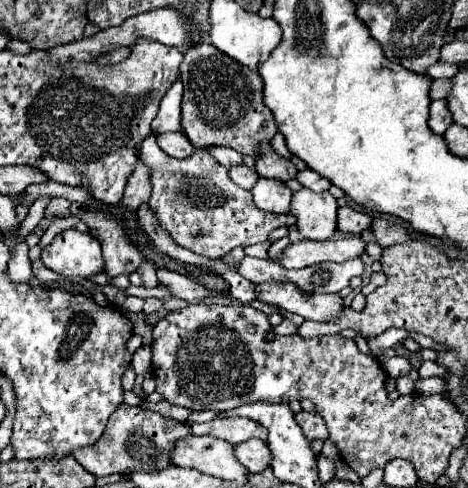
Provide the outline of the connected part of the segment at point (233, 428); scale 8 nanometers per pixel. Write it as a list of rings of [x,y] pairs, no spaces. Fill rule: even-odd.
[[[215,418],[205,424],[191,424],[191,432],[197,436],[203,436],[203,434],[215,436],[215,438],[227,440],[233,446],[251,438],[261,438],[261,440],[267,438],[267,430],[249,418],[227,418],[227,420]]]

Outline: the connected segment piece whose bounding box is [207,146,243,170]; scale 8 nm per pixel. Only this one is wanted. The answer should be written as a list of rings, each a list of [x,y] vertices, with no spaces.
[[[217,146],[217,148],[209,148],[207,150],[211,156],[215,156],[217,158],[217,162],[219,164],[223,164],[227,170],[229,168],[233,168],[233,166],[239,166],[239,164],[243,164],[243,156],[241,154],[237,154],[235,150],[231,150],[231,148],[223,148],[223,146]]]

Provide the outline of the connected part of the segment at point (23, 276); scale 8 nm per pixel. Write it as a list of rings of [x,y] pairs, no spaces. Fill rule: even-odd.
[[[21,240],[15,244],[15,252],[11,254],[7,274],[13,280],[13,284],[31,284],[31,262],[27,258],[27,242]]]

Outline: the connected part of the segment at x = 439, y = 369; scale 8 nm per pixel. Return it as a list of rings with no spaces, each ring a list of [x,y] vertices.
[[[425,362],[425,364],[421,366],[421,370],[419,370],[419,376],[421,376],[421,378],[431,378],[431,376],[441,376],[441,378],[445,378],[447,374],[449,374],[449,370],[447,370],[445,366],[437,364],[437,362]]]

